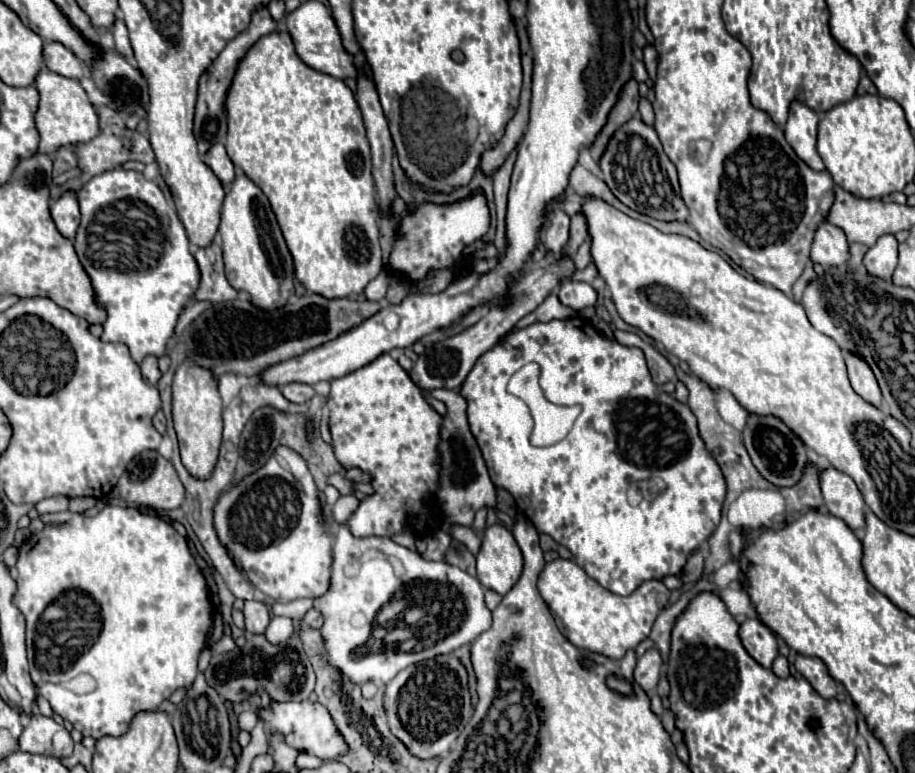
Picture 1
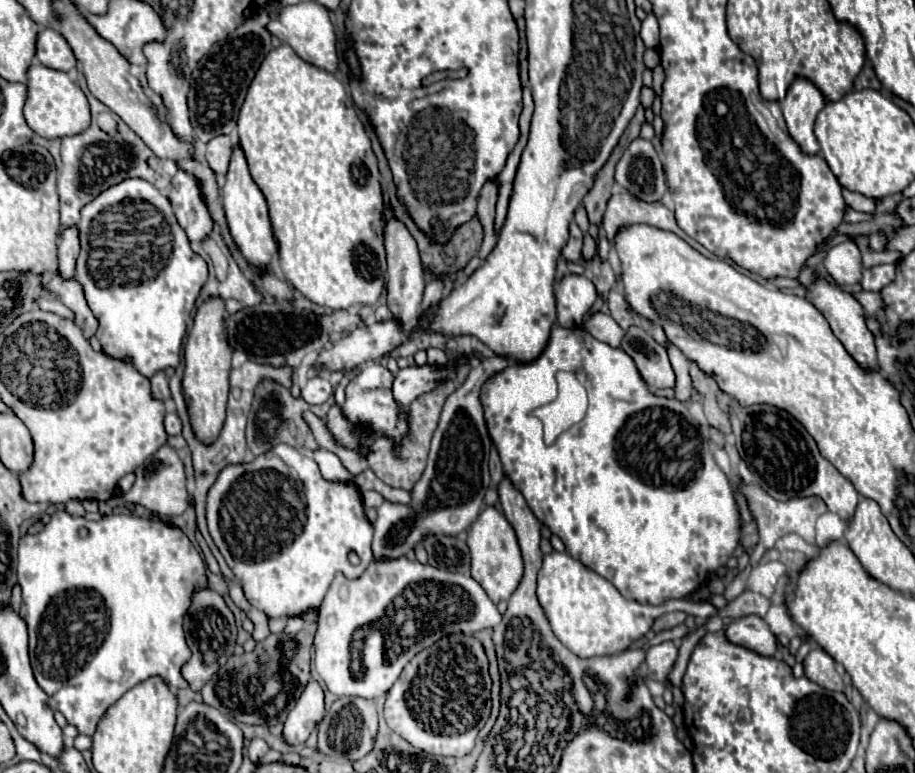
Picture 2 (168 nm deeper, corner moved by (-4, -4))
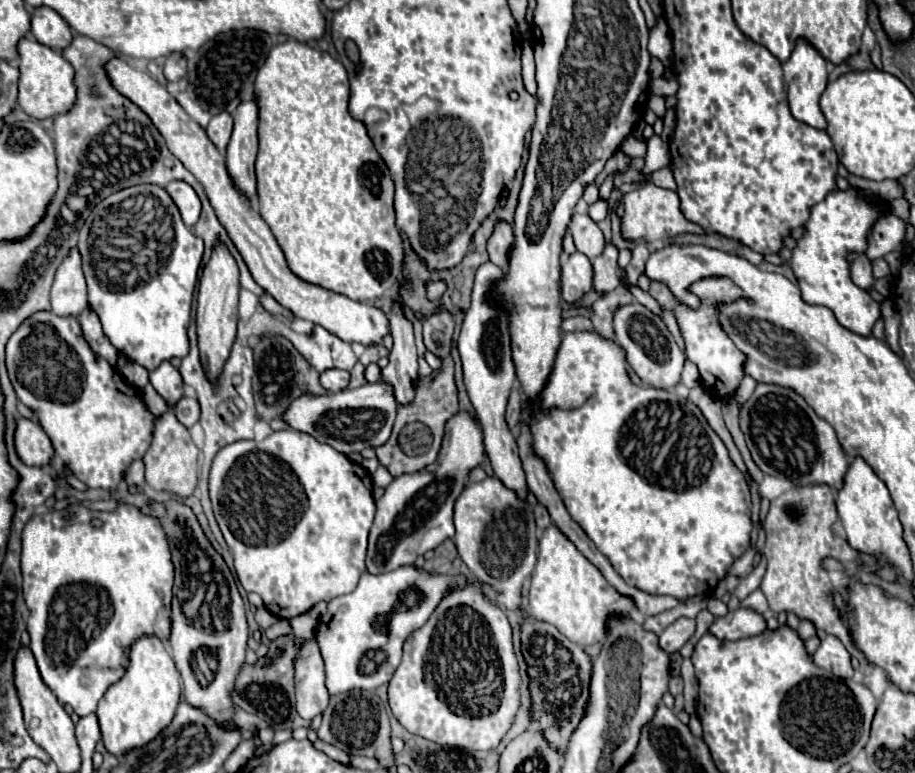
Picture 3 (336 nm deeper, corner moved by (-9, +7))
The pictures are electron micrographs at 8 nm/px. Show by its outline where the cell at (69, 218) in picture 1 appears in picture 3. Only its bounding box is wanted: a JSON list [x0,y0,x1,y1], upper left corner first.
[51,248,87,316]

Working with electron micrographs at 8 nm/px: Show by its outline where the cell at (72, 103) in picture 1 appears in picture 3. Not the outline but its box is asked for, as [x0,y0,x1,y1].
[17,38,77,120]

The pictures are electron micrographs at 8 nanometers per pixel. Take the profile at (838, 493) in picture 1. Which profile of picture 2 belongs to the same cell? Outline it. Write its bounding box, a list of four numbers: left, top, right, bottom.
[730,399,860,521]

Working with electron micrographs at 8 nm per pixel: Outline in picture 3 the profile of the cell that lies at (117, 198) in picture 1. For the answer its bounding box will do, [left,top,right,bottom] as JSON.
[79,184,203,372]

